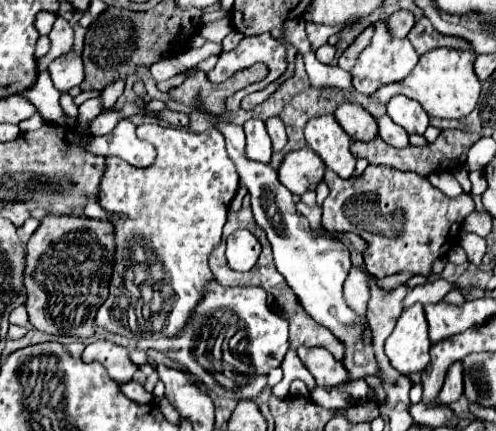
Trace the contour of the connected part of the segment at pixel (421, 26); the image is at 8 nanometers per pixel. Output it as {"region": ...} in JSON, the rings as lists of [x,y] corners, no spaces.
{"region":[[[426,17],[418,19],[414,23],[414,27],[410,29],[408,33],[408,39],[410,43],[414,45],[416,53],[418,55],[424,55],[436,47],[452,47],[452,49],[472,49],[472,45],[466,41],[466,39],[460,39],[460,37],[448,37],[448,35],[442,35],[438,33],[430,21]]]}

